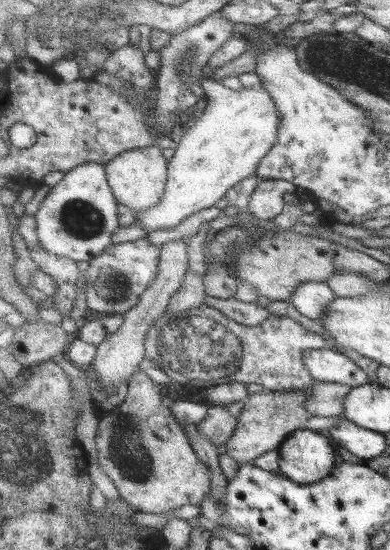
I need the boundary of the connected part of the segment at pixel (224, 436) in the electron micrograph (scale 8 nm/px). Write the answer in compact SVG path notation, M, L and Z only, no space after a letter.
M212 405L209 415L199 424L202 434L206 434L216 446L224 446L236 434L239 417L230 413L228 406Z

